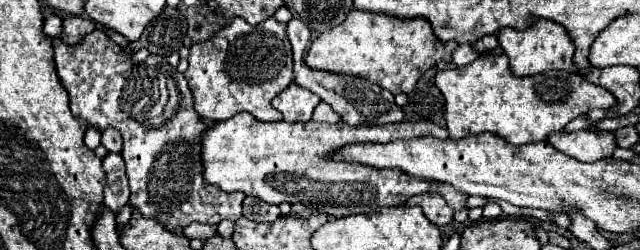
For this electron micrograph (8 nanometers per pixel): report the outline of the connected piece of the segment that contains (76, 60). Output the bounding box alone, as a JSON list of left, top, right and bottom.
[52,29,246,231]

